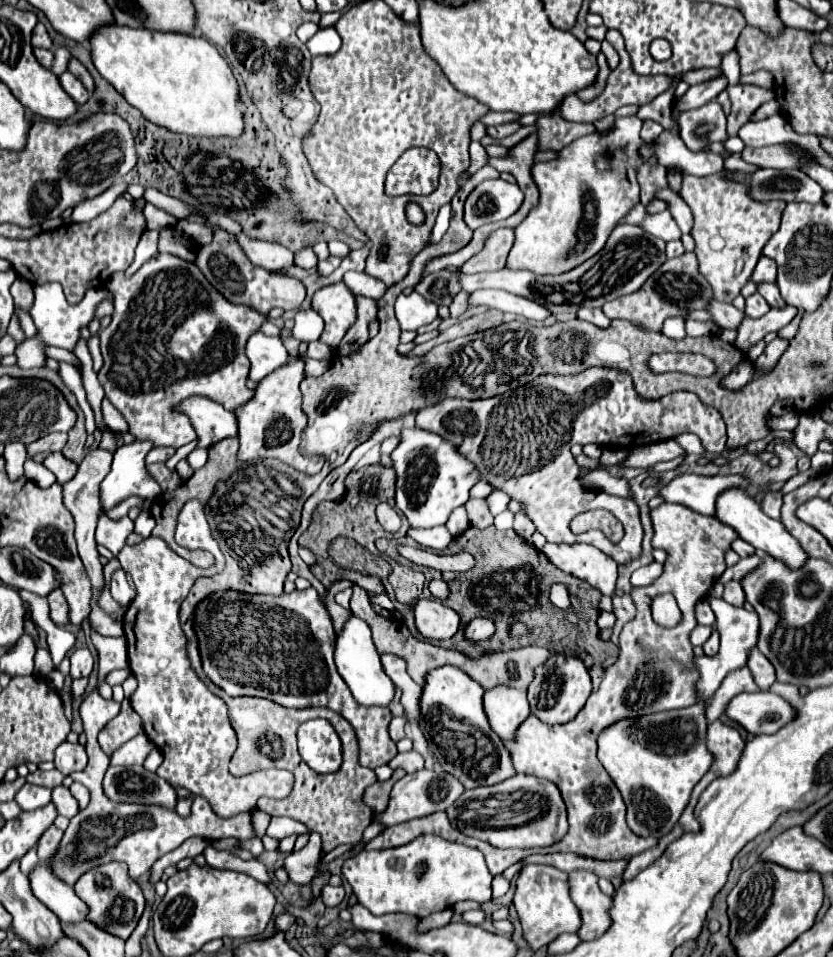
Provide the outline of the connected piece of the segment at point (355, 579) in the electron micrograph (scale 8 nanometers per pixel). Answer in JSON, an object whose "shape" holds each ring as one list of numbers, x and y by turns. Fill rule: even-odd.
{"shape":[[367,465,359,471,353,471,349,473,347,481,345,481,345,497,341,501,325,501,317,507,317,511,313,513,313,523,309,525,309,529,299,537,299,545,309,549,313,555,315,555,315,565,311,565,311,573,329,589,335,581,341,581,341,579,347,579,359,587,363,587,365,591,373,593,373,595,381,595,383,593,383,585,377,577,367,577,367,575,361,575,361,573,355,573,355,571,345,571,341,567,337,567,331,559,329,559,329,543,343,535,343,537,351,537,355,539,359,545,363,545,365,549,369,551,377,551,375,549,375,539,379,537,391,537,391,533,387,533,377,517,375,517,375,507,385,501,385,497,389,497,391,501,395,501,395,483,397,483,397,477,395,477,395,471,389,469,389,467,383,467,383,465]]}

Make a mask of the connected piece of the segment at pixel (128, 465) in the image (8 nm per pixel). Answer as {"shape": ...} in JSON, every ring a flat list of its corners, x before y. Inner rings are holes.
{"shape":[[135,441,115,451,111,471,101,481,101,487,99,487,101,509,105,513,133,495,152,501,161,495,159,485,145,467,145,455,153,447,154,444,151,441]]}

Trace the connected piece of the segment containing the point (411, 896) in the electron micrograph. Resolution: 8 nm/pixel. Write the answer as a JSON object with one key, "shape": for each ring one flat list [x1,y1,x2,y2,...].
{"shape":[[419,835,409,845,399,845,397,849,373,849,373,851,363,849,359,855,355,855,343,863,343,877,353,887,357,901,375,915,413,913,417,917,429,917,431,913,443,911,459,901,473,899,473,901,485,903,492,899,493,875,487,869,483,853,477,849,471,849,471,847,463,847,459,843,445,841,435,835]]}

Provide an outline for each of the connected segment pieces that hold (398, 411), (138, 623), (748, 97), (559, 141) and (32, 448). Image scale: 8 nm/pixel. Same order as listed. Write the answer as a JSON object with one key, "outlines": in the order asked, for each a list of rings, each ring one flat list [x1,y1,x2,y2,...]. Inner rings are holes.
{"outlines":[[[485,165,477,173,473,173,465,185,455,193,451,199,451,225,443,239,435,245,429,245,421,249,415,259,411,261,411,269,407,277,387,289,387,293,378,300,377,319,379,320,379,333,377,337,369,339,363,347,359,347,357,353,349,355,333,355,333,365,319,377,305,377,301,381,301,393,303,393,303,411,309,417,307,429,303,431,301,439,301,453,306,455,322,455,325,461,331,461,331,469,343,465,349,457,349,453,367,441,379,423,399,419,407,413,415,413,419,409,437,405,437,401,449,399,449,397,463,397,463,399,481,399,483,387,475,389,467,383,463,383,463,377,457,373,453,365,453,353,461,351,467,343,471,343,471,337,461,337,451,343,443,343,433,349,433,355,427,353,423,357,407,357,397,351,399,345,399,323,393,313,393,303,397,295,409,287,417,285,421,279,421,271,425,263,437,255,453,253,461,247,465,247,471,241,473,231,463,221,463,203,467,195,483,181,483,179,497,179,499,171,495,167]],[[197,499,188,501,181,509,175,531,175,540,182,546,191,548,203,548,213,553,215,565,209,569,199,569,179,557,163,539,159,537,147,537,141,543,135,545,125,545,121,553,117,555,121,567,125,573,131,575,137,597,131,601,125,617,123,617,123,629,125,629,125,639,127,639,127,651,129,651,129,667,131,673,137,679,137,691,131,695,131,705,135,713,143,719,143,731,145,735,159,747,163,753,163,763,157,769,157,775,167,779,173,787,185,787,193,795,203,795,213,811,219,817,231,817,239,813,251,813,255,809,255,803,259,797,273,797,273,799,283,799,291,793,293,789,293,773,283,771,283,769,261,770,244,776,244,779,233,777,227,769,229,759,237,747,237,737,235,729,231,725,231,719,227,715,227,705,207,689,207,685,197,677,197,673,191,669,191,661,187,657,187,645,185,645,185,633,181,629,181,603,185,601,193,581,199,577,211,577,223,571,225,567,225,556,217,541,212,537,211,529,203,515,201,503],[143,653,151,653,151,675,143,675]],[[738,84,729,85,729,99,733,103,733,109,727,117,727,135,735,137,739,127,747,123,751,111,755,111,761,103,769,101,771,89,757,89,757,85]],[[559,115,539,117,535,127,537,127,539,151,559,151,571,141,575,141,577,137,583,137,595,131,593,123,571,123]],[[51,433,47,437,41,437,39,441,28,444,27,453,29,457,32,457,42,452,61,451,65,443,67,443,67,433]]]}

